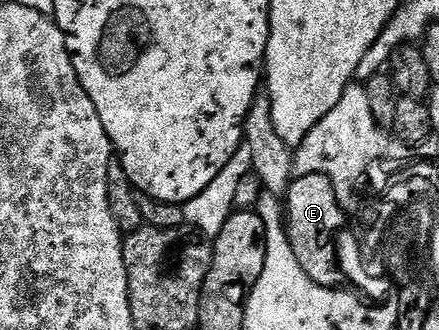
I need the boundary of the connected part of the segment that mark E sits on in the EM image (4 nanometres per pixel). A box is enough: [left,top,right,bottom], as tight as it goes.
[283,174,346,288]

